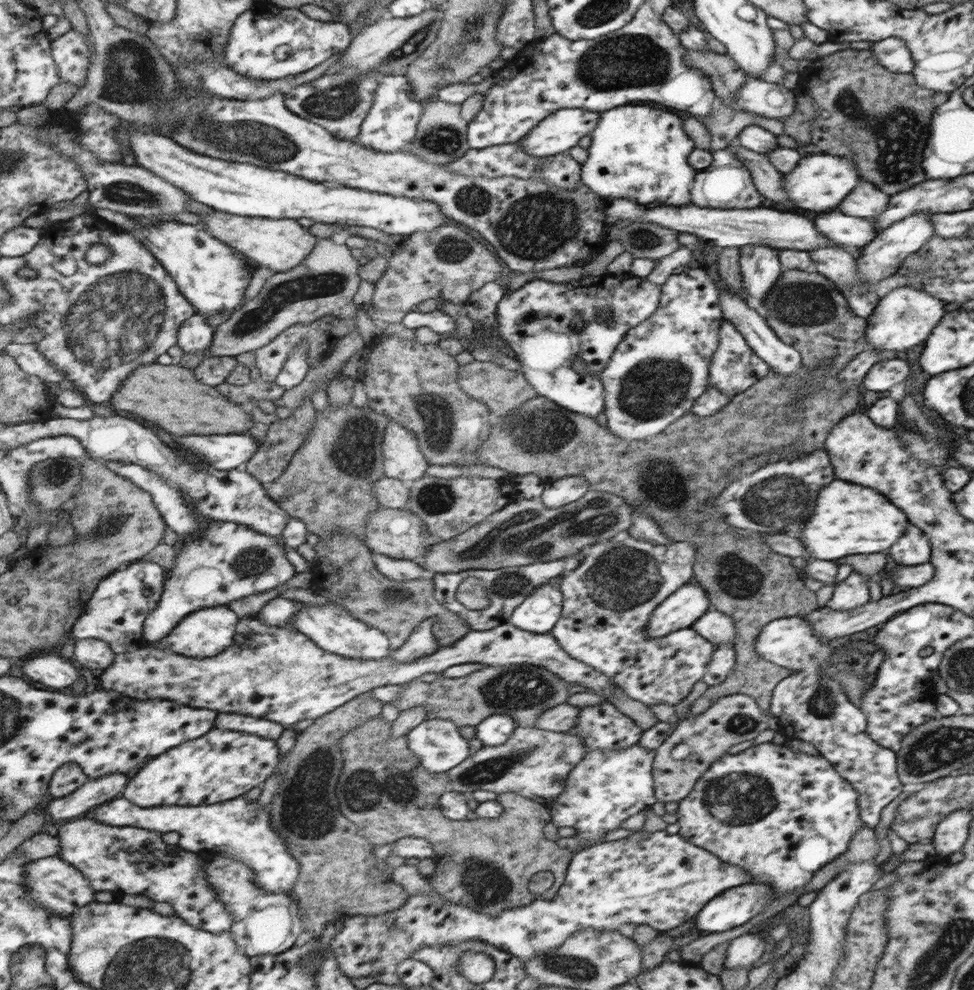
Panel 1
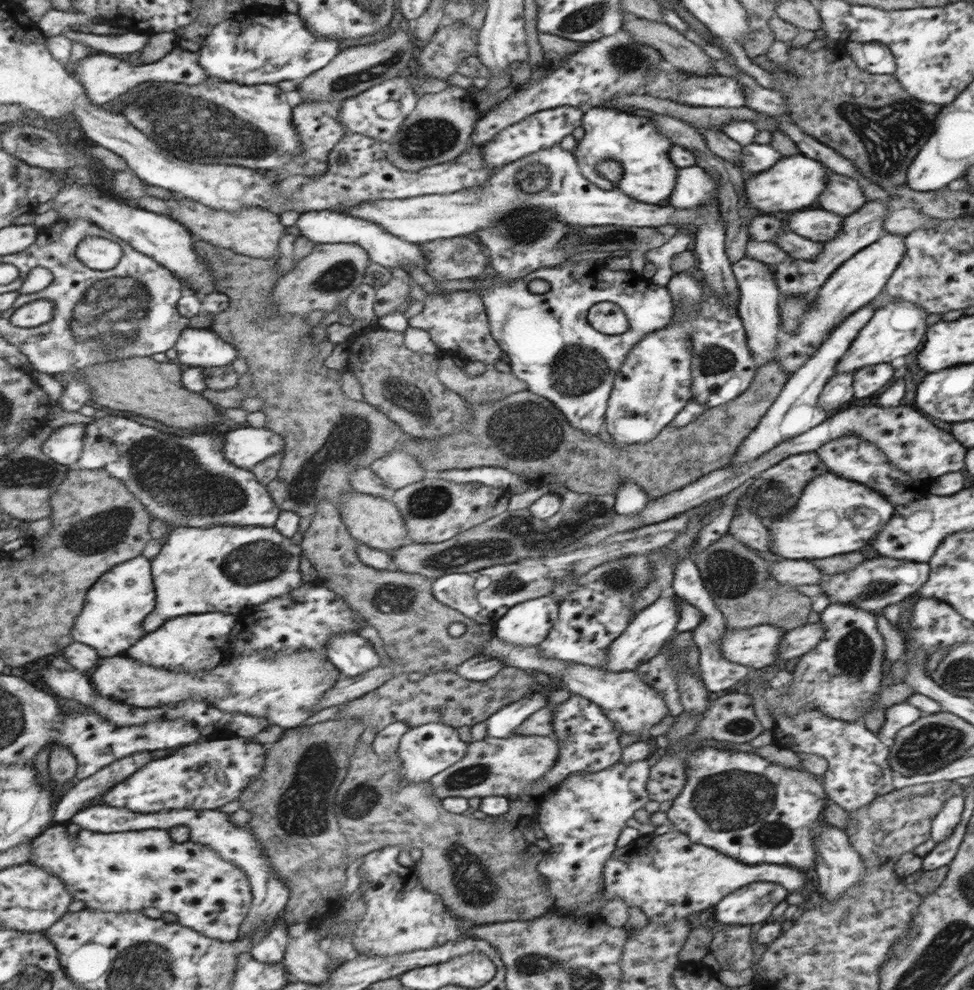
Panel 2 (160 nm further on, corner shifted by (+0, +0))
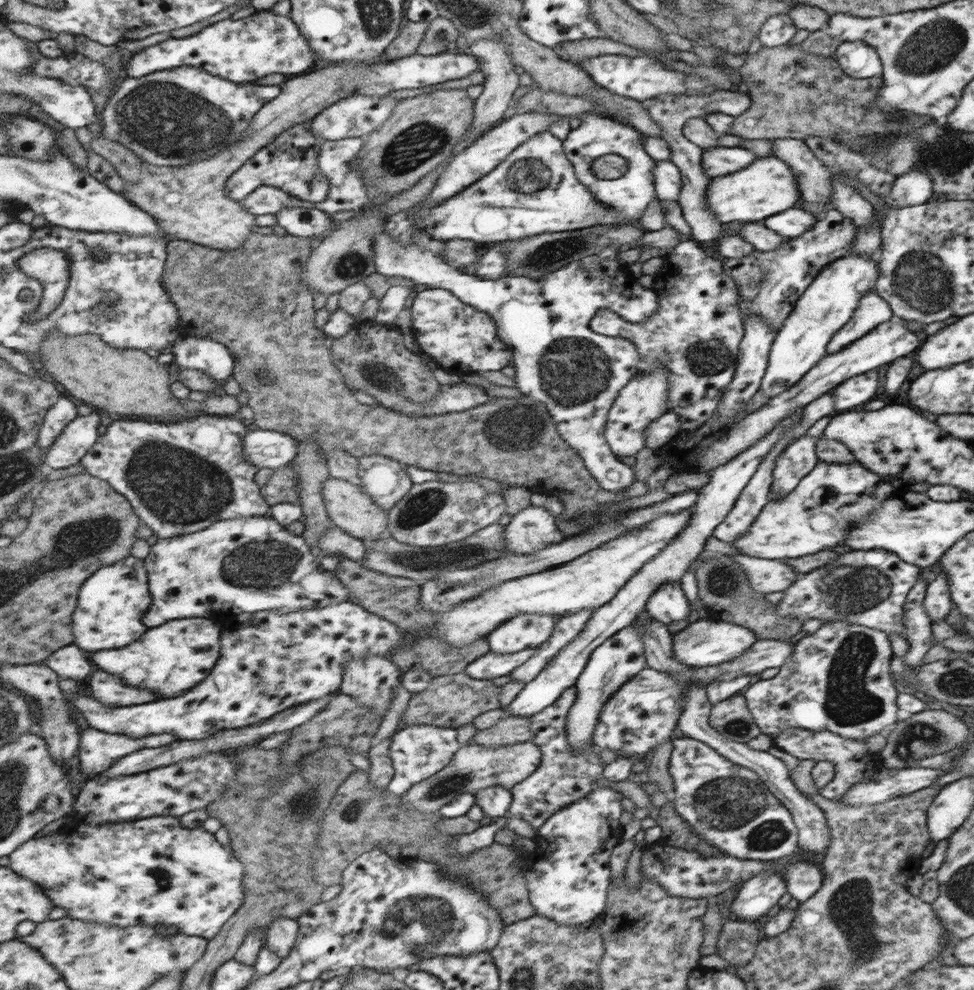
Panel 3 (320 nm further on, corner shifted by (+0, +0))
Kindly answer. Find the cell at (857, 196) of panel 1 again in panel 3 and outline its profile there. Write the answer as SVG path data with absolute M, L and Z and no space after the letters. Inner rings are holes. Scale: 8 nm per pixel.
M770 139L773 157L783 160L795 174L796 186L801 200L812 203L830 204L830 180L832 172L821 165L821 161L811 155L811 151L801 139Z

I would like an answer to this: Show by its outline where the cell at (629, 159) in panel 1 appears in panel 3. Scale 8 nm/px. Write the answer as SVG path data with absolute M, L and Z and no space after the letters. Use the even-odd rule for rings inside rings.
M595 112L581 113L581 123L570 131L562 140L562 150L567 161L573 166L575 178L594 196L594 199L622 220L632 220L643 212L647 202L655 199L654 173L657 162L643 151L641 134L632 126L621 126L617 121L611 122L607 117L599 118ZM606 154L615 154L627 162L627 170L619 178L599 179L591 173L592 162Z

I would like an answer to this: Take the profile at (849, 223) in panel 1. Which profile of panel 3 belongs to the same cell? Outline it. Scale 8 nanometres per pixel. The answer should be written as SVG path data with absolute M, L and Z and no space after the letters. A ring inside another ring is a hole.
M793 206L782 213L764 218L761 223L775 234L788 239L808 230L818 218L810 212L805 212L797 206Z

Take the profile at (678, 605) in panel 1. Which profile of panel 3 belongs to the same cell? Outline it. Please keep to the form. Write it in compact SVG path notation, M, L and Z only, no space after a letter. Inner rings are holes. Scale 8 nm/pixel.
M632 623L592 650L586 666L576 678L574 684L576 688L575 700L565 717L566 741L572 750L587 748L587 744L591 740L593 726L598 724L600 712L612 694L615 694L616 690L630 680L630 677L634 677L644 668L646 650L643 647L641 636L643 636L643 627L640 624Z

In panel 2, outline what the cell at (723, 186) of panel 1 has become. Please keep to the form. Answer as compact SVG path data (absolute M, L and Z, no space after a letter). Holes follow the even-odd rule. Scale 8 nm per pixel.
M697 166L677 171L673 192L668 204L673 208L694 208L707 201L717 201L716 182Z

